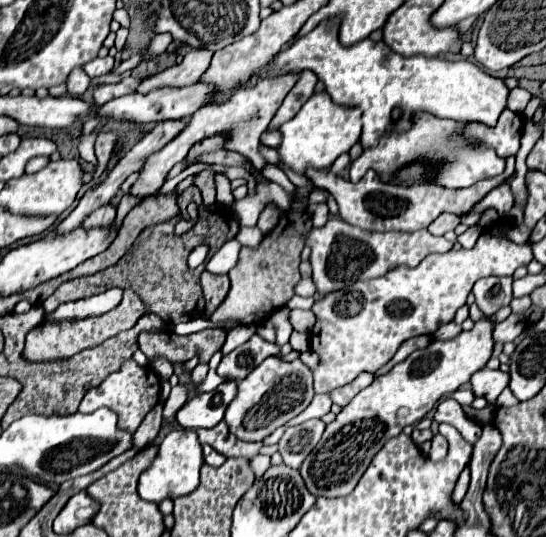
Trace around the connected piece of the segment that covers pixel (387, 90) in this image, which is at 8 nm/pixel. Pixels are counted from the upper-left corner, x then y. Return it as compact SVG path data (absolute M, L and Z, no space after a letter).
M333 18L324 23L320 23L316 29L312 29L308 35L296 39L290 47L282 49L274 59L270 59L262 69L254 71L256 73L264 73L264 69L276 69L276 73L272 73L272 77L280 77L286 73L300 73L300 71L312 71L316 73L316 77L320 81L324 81L326 91L330 93L332 101L338 105L362 105L362 137L360 143L364 149L372 147L378 143L378 139L386 133L386 129L392 125L390 113L394 107L402 107L404 115L402 119L396 123L396 129L408 129L410 119L414 113L418 111L426 111L432 113L436 117L446 117L446 119L454 119L454 121L462 121L462 123L484 123L488 127L496 125L500 113L506 109L508 105L508 95L510 89L506 87L506 83L502 79L490 77L488 73L484 73L482 69L478 69L474 63L462 59L462 61L446 61L442 57L426 57L426 55L414 55L414 57L402 57L398 53L394 53L392 49L388 49L388 45L384 45L384 41L374 43L372 39L364 39L356 45L344 47L340 45L338 33L341 18Z

